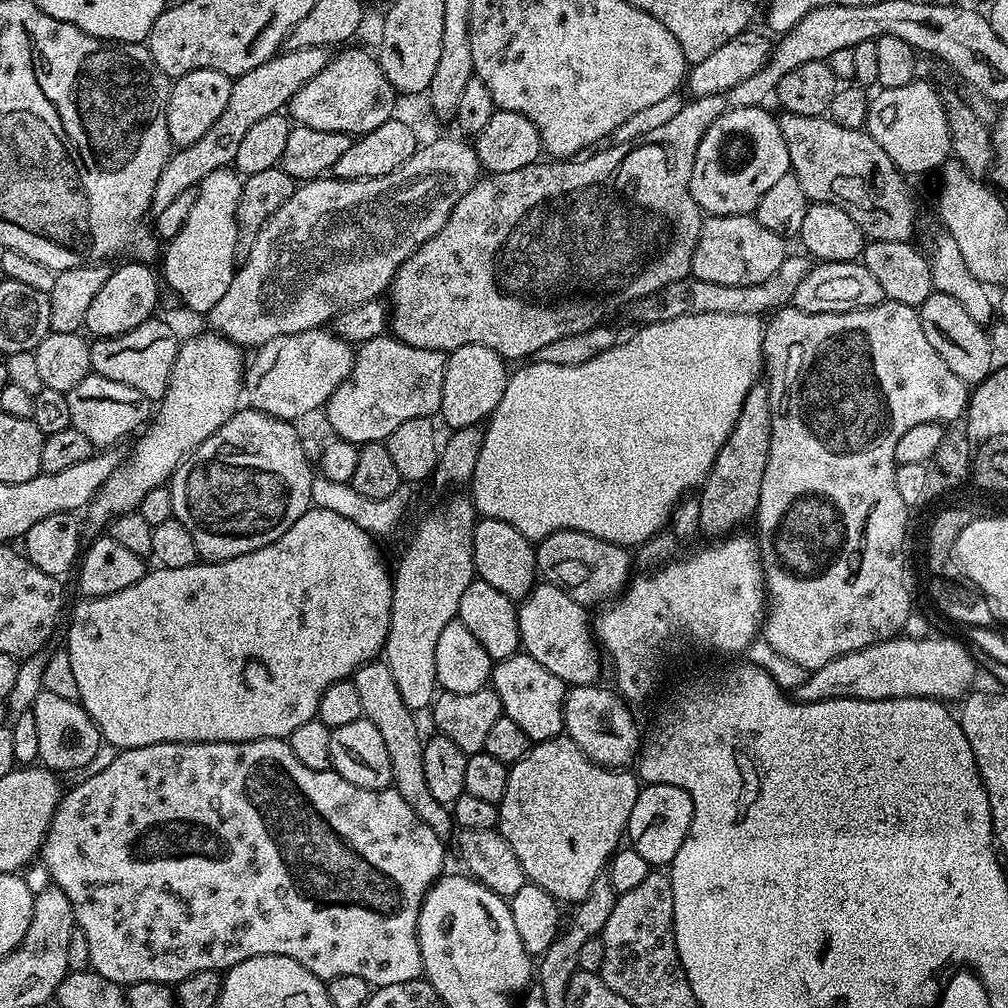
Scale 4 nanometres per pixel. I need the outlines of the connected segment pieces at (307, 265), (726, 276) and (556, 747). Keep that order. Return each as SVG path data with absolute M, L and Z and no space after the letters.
M467 139L460 140L432 140L429 144L421 143L416 152L398 170L390 170L390 174L379 176L378 178L362 178L361 180L338 180L335 176L328 174L319 180L306 180L297 187L296 192L286 203L284 203L275 214L262 226L256 239L252 241L247 249L248 257L243 257L242 263L237 267L236 273L232 276L230 286L218 302L206 313L208 320L207 327L211 331L225 336L228 340L233 340L245 350L255 350L261 344L270 342L270 338L282 338L282 334L298 334L302 330L314 330L315 328L325 327L329 322L335 320L338 314L350 310L367 300L375 300L383 297L389 291L394 274L406 262L420 246L425 244L450 218L454 206L465 196L469 190L476 185L477 180L481 179L482 167L476 157L473 145Z
M755 215L708 216L704 221L698 246L694 246L691 279L714 282L717 286L754 286L766 282L786 255L785 237L766 230Z
M561 734L555 740L541 740L533 743L529 747L528 753L517 764L509 767L506 794L500 799L498 805L500 810L498 830L506 838L506 842L510 842L510 850L514 850L514 858L518 858L525 877L531 883L542 886L542 890L546 890L557 902L563 902L565 905L568 903L568 906L574 906L582 898L586 898L590 892L590 886L593 886L595 879L602 876L602 873L607 869L609 860L612 859L613 852L621 847L622 841L625 839L630 810L634 810L634 802L642 787L641 781L633 773L632 776L628 770L603 768L602 765L594 763L574 741L568 739L567 735Z

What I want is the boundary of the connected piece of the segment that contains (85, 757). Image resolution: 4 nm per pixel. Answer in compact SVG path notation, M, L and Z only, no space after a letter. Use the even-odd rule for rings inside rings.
M43 690L30 711L34 714L34 727L38 730L39 763L57 774L76 772L84 768L100 752L100 728L90 718L88 711L76 700L62 698Z

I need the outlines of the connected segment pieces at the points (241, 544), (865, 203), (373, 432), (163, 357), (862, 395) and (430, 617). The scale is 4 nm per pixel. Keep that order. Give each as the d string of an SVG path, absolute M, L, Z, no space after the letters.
M251 406L241 407L217 432L210 434L210 438L206 438L200 448L195 449L174 471L168 486L171 490L171 496L174 498L173 517L186 526L191 537L194 538L197 555L205 563L216 563L230 558L238 558L242 554L250 554L262 546L270 546L270 542L282 538L282 534L286 534L286 530L290 530L290 526L294 526L294 522L298 522L298 518L302 518L302 514L308 511L312 504L314 468L313 465L312 468L308 465L308 456L304 453L304 444L300 441L299 434L296 433L296 427L297 425L291 420L274 418L265 412L256 411Z
M784 112L779 117L782 138L788 147L791 171L802 182L802 190L806 190L809 201L814 204L837 204L864 231L865 237L874 240L911 241L912 227L916 224L916 204L912 201L912 192L908 189L905 173L896 167L895 162L870 138L867 130L847 129L838 126L827 115L795 116L792 112Z
M391 334L375 336L366 341L365 344L359 345L355 349L352 369L350 374L338 386L338 390L334 390L334 394L330 394L326 405L326 413L328 412L328 424L333 428L335 435L341 440L348 440L351 444L363 446L365 444L375 444L377 442L387 441L390 434L394 434L394 430L398 430L398 426L402 426L402 422L410 422L410 418L429 418L435 417L440 411L440 403L442 402L442 378L444 377L444 361L445 353L435 352L434 350L422 350L418 346L410 346L406 342L397 340Z
M149 318L143 320L134 330L126 330L121 336L105 336L91 341L90 362L92 372L113 382L123 382L125 386L134 386L142 390L146 398L159 402L170 382L171 367L179 352L181 341L176 340L176 332L164 320Z
M890 299L878 306L849 312L830 314L806 314L802 310L785 306L773 313L764 330L764 359L762 372L768 386L770 406L770 450L766 470L762 474L762 494L758 494L758 506L754 517L754 539L760 550L760 570L764 577L766 615L762 621L762 640L778 655L803 670L826 666L842 654L862 650L871 644L893 639L905 631L904 623L912 612L912 596L904 581L904 535L910 519L910 510L902 502L896 489L895 447L906 430L923 423L947 422L965 415L970 395L969 385L956 377L954 370L942 362L938 350L930 346L922 331L919 311Z
M452 494L445 504L437 506L420 520L400 565L394 568L392 577L392 609L390 610L390 630L386 634L382 659L390 666L390 674L394 674L394 683L398 686L398 694L402 694L402 702L413 710L427 709L438 695L436 671L434 670L434 650L438 646L438 637L451 620L458 617L458 602L462 602L462 594L466 594L466 586L477 579L474 558L474 530L478 513L467 495Z

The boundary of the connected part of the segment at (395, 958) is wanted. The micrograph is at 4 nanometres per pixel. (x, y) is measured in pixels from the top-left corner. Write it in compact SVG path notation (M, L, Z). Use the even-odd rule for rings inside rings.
M277 738L274 740L248 740L245 744L175 744L174 742L162 742L154 746L138 746L137 748L125 748L115 753L116 757L109 762L105 768L97 770L93 776L85 778L81 784L76 784L72 789L65 791L60 799L60 805L56 807L56 813L48 833L44 839L42 857L44 864L48 867L48 872L52 875L51 883L57 888L61 888L70 898L72 913L76 919L76 926L86 934L86 942L90 942L90 968L91 971L102 974L102 978L110 978L110 982L121 986L137 984L138 982L158 982L175 986L180 981L190 978L190 974L198 974L202 970L223 973L225 970L233 968L238 962L246 962L246 958L258 958L266 954L282 954L286 958L294 958L294 962L302 962L310 974L314 974L319 980L325 982L338 978L338 974L355 974L358 978L366 978L366 982L371 984L373 989L382 986L394 986L398 982L410 982L421 979L424 967L420 961L420 947L416 937L416 927L418 926L418 914L424 901L424 896L429 888L440 879L444 868L444 844L445 841L402 798L402 794L396 792L395 787L389 786L380 788L377 792L369 788L359 788L354 786L354 782L346 782L338 773L331 770L310 770L310 766L302 766L298 758L294 758L294 750L290 750L287 739Z

